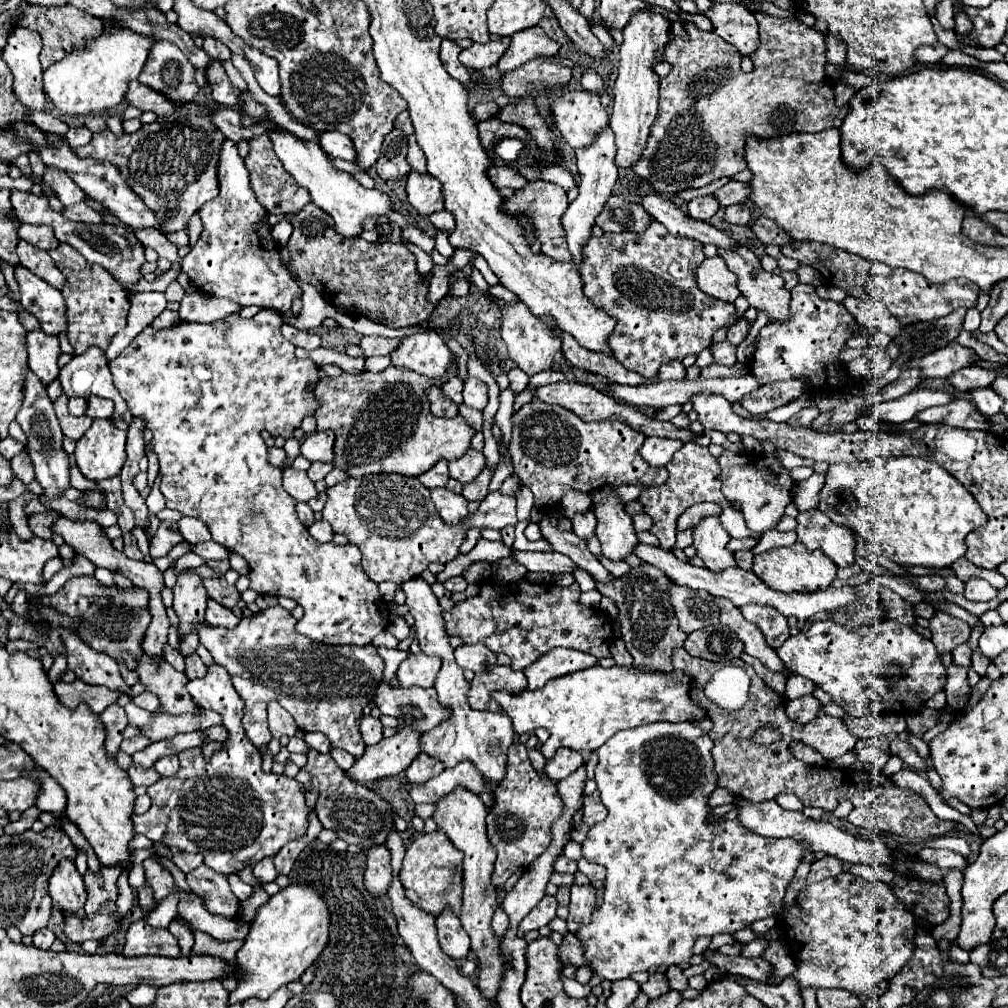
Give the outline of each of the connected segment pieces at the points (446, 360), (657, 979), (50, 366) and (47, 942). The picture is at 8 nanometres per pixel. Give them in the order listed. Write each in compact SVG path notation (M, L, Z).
M435 332L405 336L401 346L391 354L393 366L405 366L429 380L443 378L453 362L453 354L445 340Z
M655 972L649 975L647 982L640 988L643 994L649 996L649 1000L653 1000L653 998L659 998L659 996L669 992L669 982L667 982L667 976L663 972Z
M33 330L27 334L27 354L31 372L43 382L43 386L49 386L59 376L59 340L43 334L43 330Z
M43 928L39 932L35 932L35 938L33 938L33 946L39 948L39 950L49 950L51 944L55 940L55 934L49 930L49 928Z

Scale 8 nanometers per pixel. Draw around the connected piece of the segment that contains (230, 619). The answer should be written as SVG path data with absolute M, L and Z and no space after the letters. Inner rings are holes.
M207 600L207 610L205 610L205 622L211 626L223 626L223 628L235 628L239 624L239 618L225 606L219 606L217 602Z

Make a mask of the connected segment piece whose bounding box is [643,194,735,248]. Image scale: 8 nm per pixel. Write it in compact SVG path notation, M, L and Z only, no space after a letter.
M649 194L643 198L643 208L657 218L673 236L693 238L701 244L715 244L721 248L733 248L735 240L725 232L709 226L707 222L699 222L683 214L671 200L665 200L661 194Z

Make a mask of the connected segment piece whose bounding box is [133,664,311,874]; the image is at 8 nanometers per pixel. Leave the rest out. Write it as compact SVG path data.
M213 664L205 678L189 680L187 692L201 710L213 710L223 716L221 726L229 732L229 736L223 742L223 750L217 750L209 760L203 758L203 750L199 748L181 750L177 754L181 762L179 772L171 778L161 778L147 788L153 804L145 814L133 816L135 832L145 834L153 842L159 840L165 846L177 846L183 852L201 854L205 858L205 864L219 874L239 874L245 866L255 866L255 862L259 862L261 858L275 856L287 842L303 836L309 824L307 816L311 810L305 804L305 792L301 790L297 780L287 778L285 774L263 772L259 750L243 734L243 700L235 692L231 678L227 670L223 670L223 666Z

